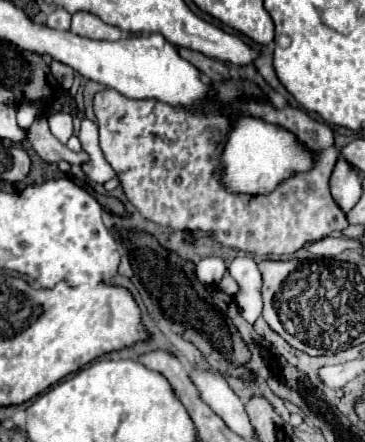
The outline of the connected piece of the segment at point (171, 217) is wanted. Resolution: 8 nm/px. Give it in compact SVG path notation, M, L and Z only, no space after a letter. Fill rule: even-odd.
M107 89L95 95L95 113L103 155L121 179L121 187L127 199L145 219L177 231L199 229L211 233L211 237L225 247L241 249L253 255L291 255L307 243L315 243L327 235L343 231L349 223L345 219L345 213L339 209L339 205L329 193L329 175L337 161L333 131L329 129L329 125L311 119L305 111L293 107L277 109L271 103L261 103L255 99L245 101L239 109L243 113L259 113L259 117L267 117L267 121L279 121L279 125L291 129L299 137L299 141L307 141L311 149L323 149L319 165L315 165L311 173L303 173L303 177L293 177L291 181L285 181L279 189L275 189L275 193L269 193L267 197L235 197L219 185L217 177L223 137L227 137L227 117L211 111L177 111L169 105L163 105L161 101L135 101L123 97L115 89ZM175 177L181 177L181 183L175 183Z

